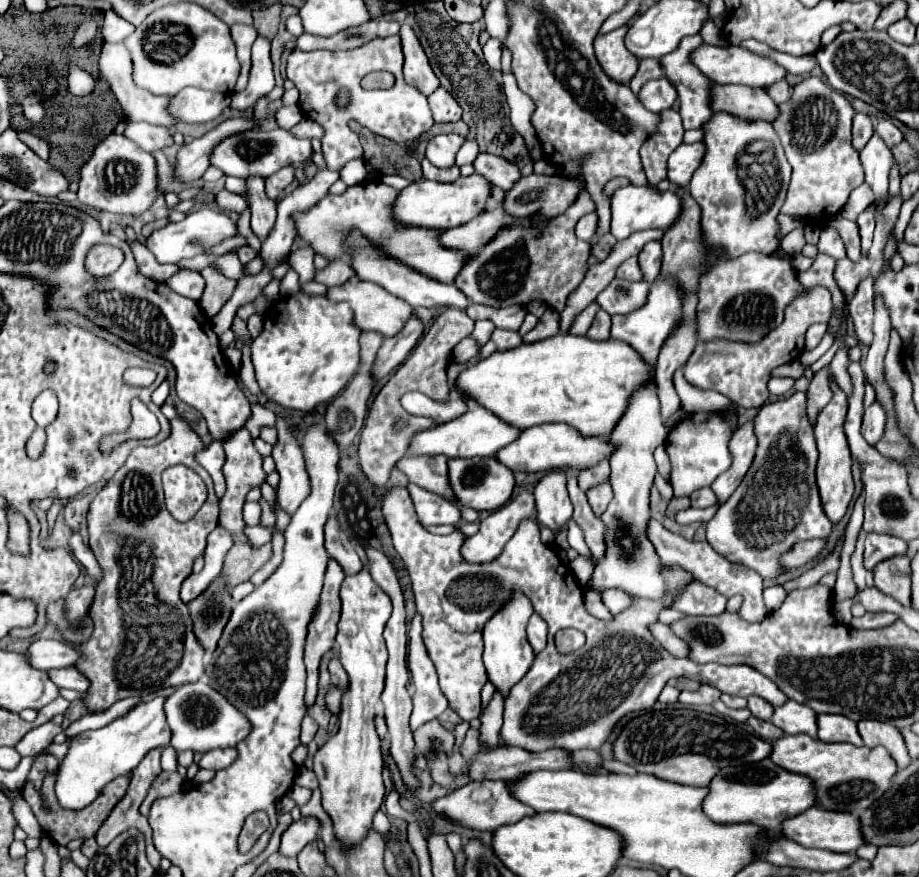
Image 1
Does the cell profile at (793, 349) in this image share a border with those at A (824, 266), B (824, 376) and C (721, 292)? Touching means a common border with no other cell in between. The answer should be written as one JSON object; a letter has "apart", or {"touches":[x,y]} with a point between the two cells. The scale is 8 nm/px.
{"A":{"touches":[826,288]},"B":"apart","C":{"touches":[763,337]}}

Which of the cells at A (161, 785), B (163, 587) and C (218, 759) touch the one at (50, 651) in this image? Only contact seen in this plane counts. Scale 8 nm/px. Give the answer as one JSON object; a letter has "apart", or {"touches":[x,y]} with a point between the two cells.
{"A":"apart","B":{"touches":[80,656]},"C":"apart"}

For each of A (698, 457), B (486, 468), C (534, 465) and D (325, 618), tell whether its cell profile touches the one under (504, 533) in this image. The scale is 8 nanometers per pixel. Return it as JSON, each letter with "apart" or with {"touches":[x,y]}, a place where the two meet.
{"A":"apart","B":{"touches":[502,506]},"C":"apart","D":"apart"}

